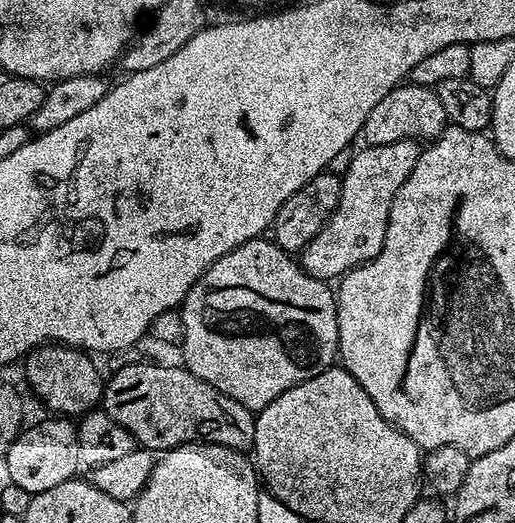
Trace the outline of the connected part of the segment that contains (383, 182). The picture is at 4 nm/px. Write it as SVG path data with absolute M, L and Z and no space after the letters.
M403 139L402 141L394 141L390 145L374 145L369 147L367 145L361 146L361 151L358 150L353 154L350 165L344 171L340 181L340 196L338 197L338 205L334 209L334 213L322 225L322 229L315 237L304 246L303 251L299 252L298 262L300 268L306 273L310 273L310 277L318 277L325 281L336 281L341 277L354 270L355 267L362 267L366 263L370 263L372 258L382 249L382 245L386 241L386 225L390 221L390 205L394 205L394 197L398 193L398 189L402 189L402 185L406 185L406 177L410 177L410 173L414 173L414 165L418 165L418 157L422 150L421 144L414 139Z

